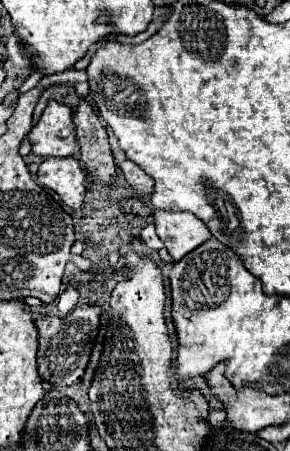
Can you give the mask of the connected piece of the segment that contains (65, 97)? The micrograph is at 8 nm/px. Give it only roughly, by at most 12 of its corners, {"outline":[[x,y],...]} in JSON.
{"outline":[[55,84],[41,92],[33,124],[39,120],[49,98],[75,108],[77,94],[71,84]]}

